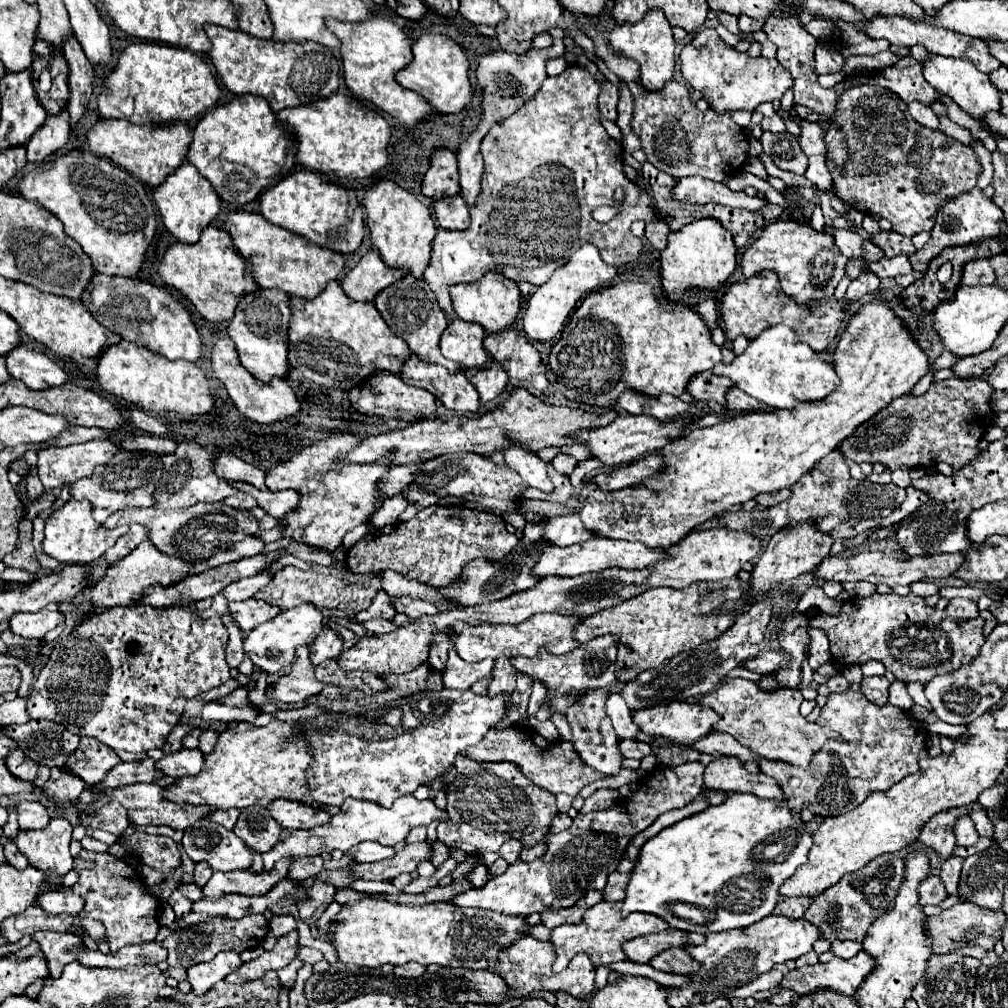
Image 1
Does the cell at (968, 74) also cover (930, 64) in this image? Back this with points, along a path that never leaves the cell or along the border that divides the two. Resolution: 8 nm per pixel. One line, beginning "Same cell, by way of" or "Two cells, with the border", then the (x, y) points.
Same cell, by way of (939, 77)

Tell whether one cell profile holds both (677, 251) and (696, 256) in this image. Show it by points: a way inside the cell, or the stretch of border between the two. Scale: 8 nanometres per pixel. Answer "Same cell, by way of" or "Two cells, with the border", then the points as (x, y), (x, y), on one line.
Same cell, by way of (687, 254)

